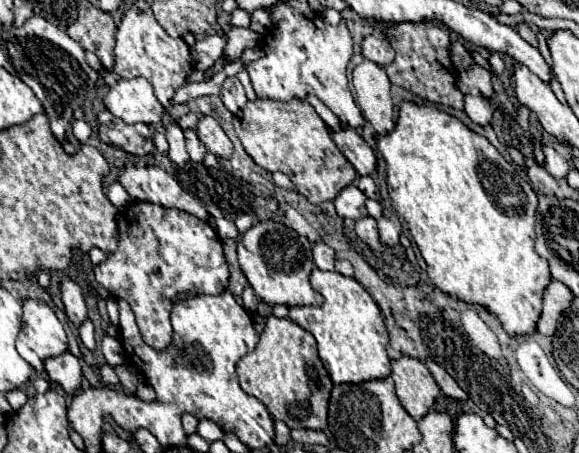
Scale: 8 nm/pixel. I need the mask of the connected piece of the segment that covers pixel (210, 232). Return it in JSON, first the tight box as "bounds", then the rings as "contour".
{"bounds":[96,202,228,350],"contour":[[[130,202],[118,214],[118,250],[98,264],[96,282],[114,298],[126,300],[136,316],[142,340],[154,350],[172,342],[170,310],[180,292],[218,296],[228,288],[228,266],[216,230],[200,218],[152,202]]]}

